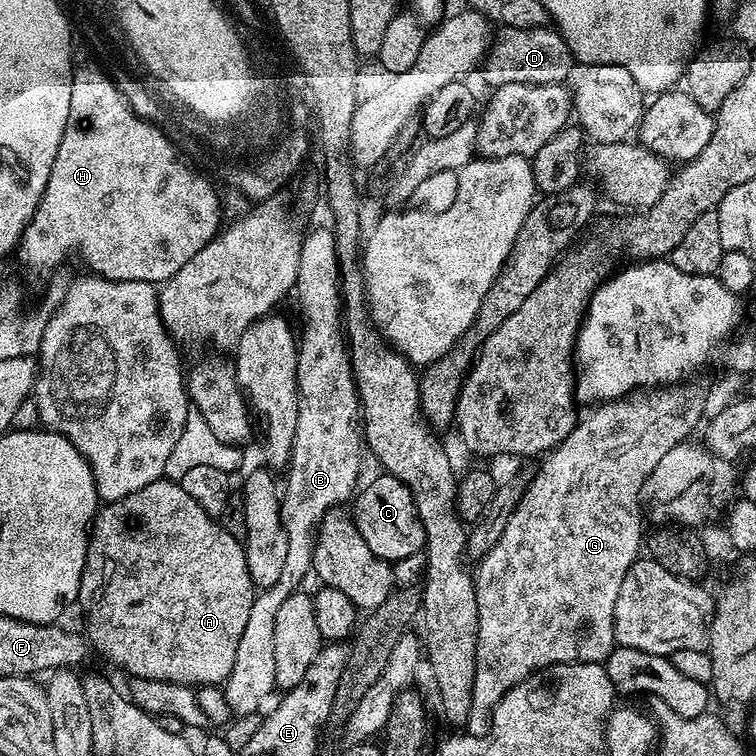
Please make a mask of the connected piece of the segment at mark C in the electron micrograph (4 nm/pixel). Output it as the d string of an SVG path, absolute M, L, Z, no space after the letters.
M387 474L379 475L368 485L365 483L354 500L354 519L362 538L366 538L366 546L370 546L376 559L389 562L424 552L425 534L411 491L398 478Z

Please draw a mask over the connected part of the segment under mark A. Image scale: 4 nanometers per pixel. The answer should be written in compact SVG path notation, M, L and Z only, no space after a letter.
M161 478L150 482L142 490L130 494L121 500L105 503L96 513L92 522L88 538L88 553L80 579L79 607L84 607L84 620L88 623L88 636L92 644L108 660L113 660L120 668L125 668L132 678L146 678L147 680L161 680L171 684L201 684L223 685L234 667L237 657L238 644L242 639L242 632L249 621L250 608L254 597L254 585L250 578L250 570L246 566L244 544L235 540L227 533L219 519L206 514L186 490L175 480Z

